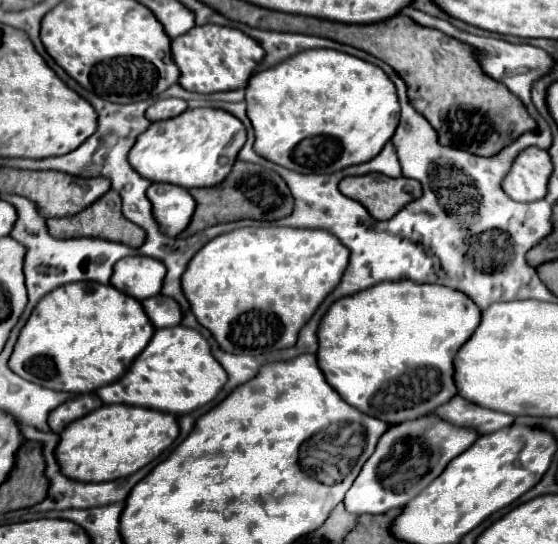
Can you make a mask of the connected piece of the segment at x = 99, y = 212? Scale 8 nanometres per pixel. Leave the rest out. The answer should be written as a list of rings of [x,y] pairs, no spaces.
[[[110,189],[108,193],[104,193],[100,199],[96,199],[90,207],[86,207],[84,211],[80,211],[78,215],[74,217],[54,217],[54,219],[48,219],[46,225],[48,225],[48,233],[56,239],[72,239],[72,237],[102,237],[102,239],[108,239],[108,241],[118,241],[118,243],[124,243],[124,245],[130,245],[130,247],[140,247],[146,239],[146,233],[142,227],[134,225],[132,221],[128,221],[124,215],[122,215],[122,203],[120,203],[120,195]]]

